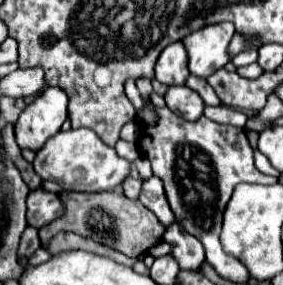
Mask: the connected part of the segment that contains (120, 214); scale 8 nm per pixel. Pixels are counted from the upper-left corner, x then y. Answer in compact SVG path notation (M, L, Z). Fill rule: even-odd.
M118 186L110 192L96 192L96 194L62 192L60 200L62 200L66 212L58 220L52 220L50 224L40 228L42 244L46 244L60 230L72 230L82 236L92 236L94 240L98 240L114 250L120 250L126 256L142 256L144 252L148 252L154 244L158 244L162 240L164 224L140 200L126 198L122 186Z

